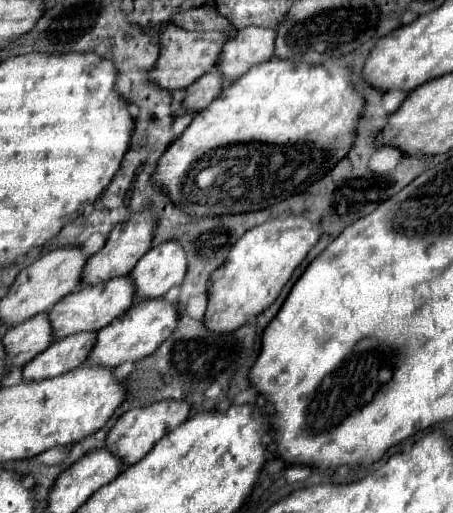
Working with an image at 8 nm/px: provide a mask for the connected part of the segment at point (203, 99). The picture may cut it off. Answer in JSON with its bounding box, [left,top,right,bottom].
[183,68,225,112]

